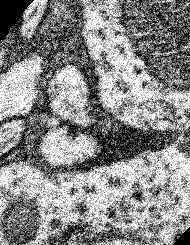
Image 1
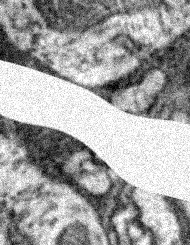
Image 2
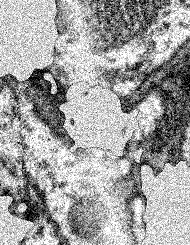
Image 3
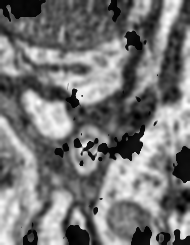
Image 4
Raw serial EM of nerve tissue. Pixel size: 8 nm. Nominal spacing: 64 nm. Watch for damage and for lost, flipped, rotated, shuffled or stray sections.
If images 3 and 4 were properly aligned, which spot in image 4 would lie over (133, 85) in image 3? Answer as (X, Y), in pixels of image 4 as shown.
(43, 89)

